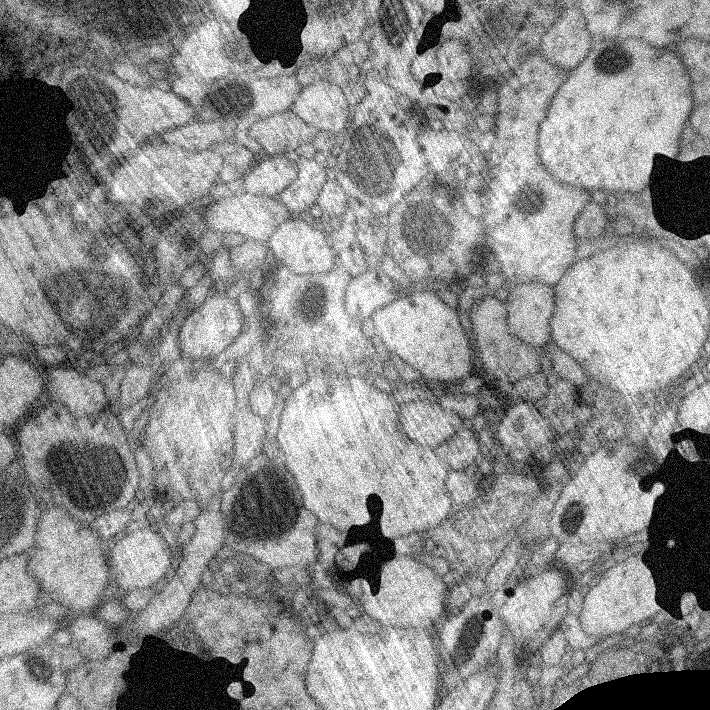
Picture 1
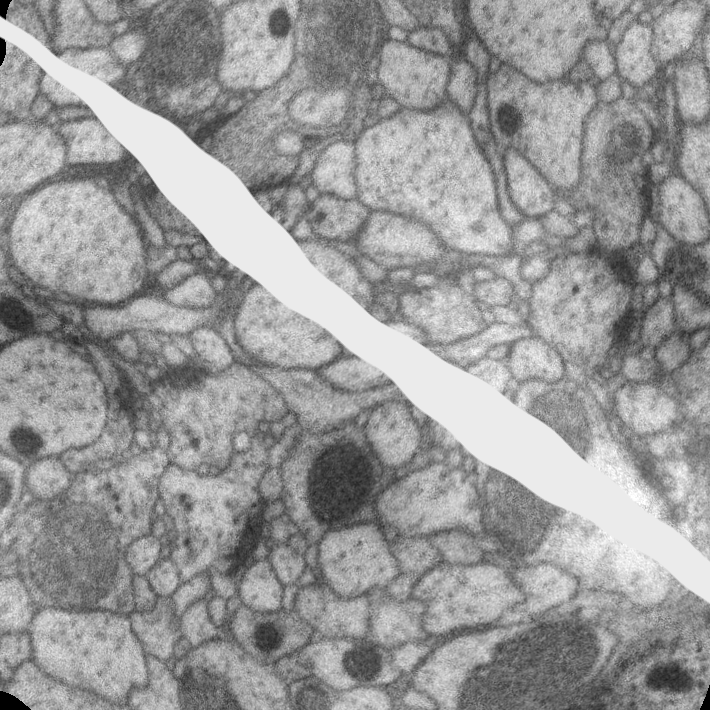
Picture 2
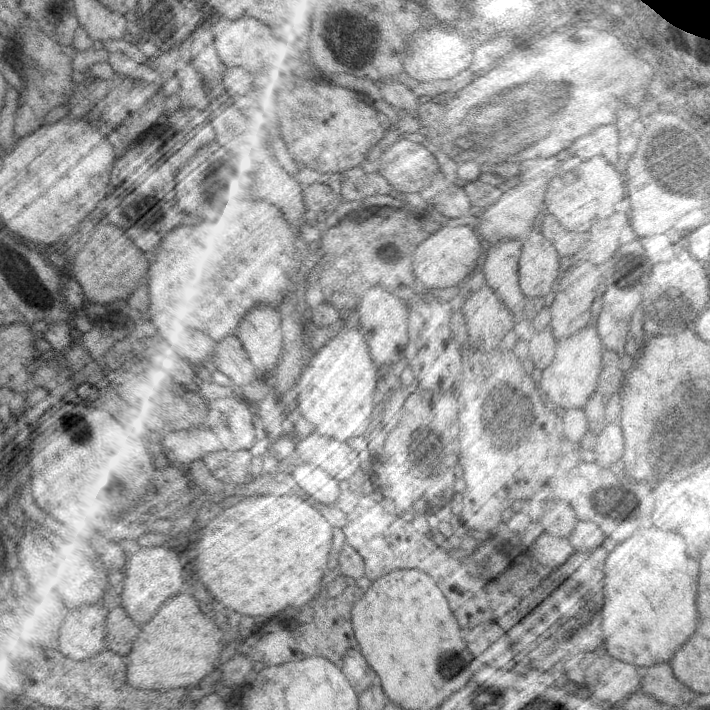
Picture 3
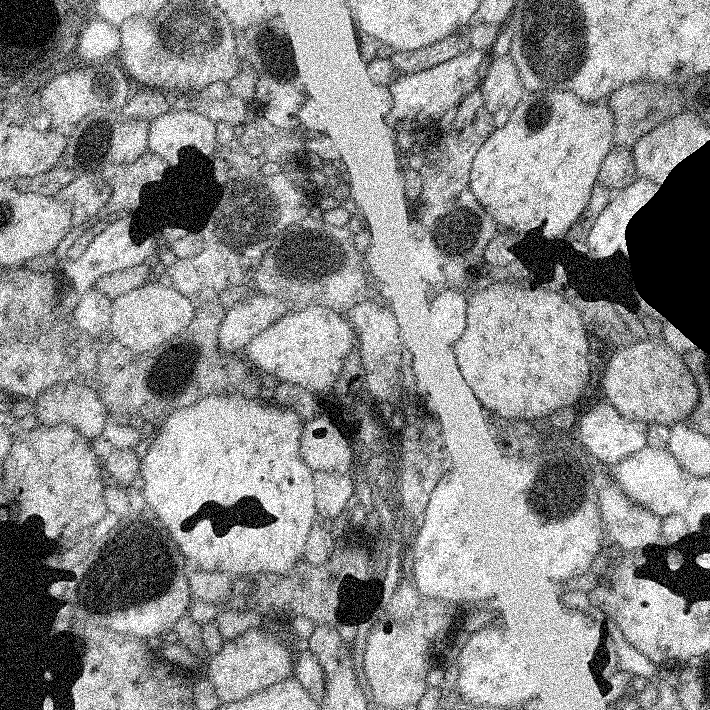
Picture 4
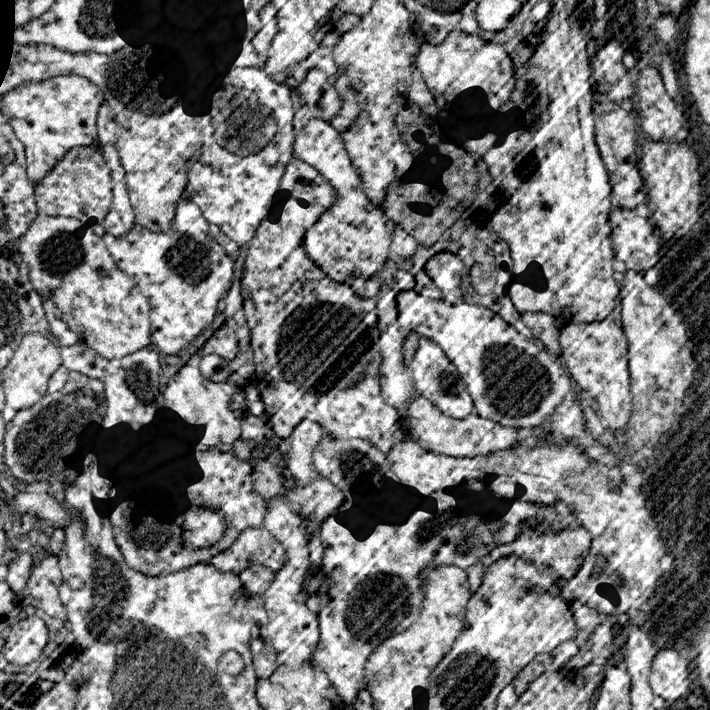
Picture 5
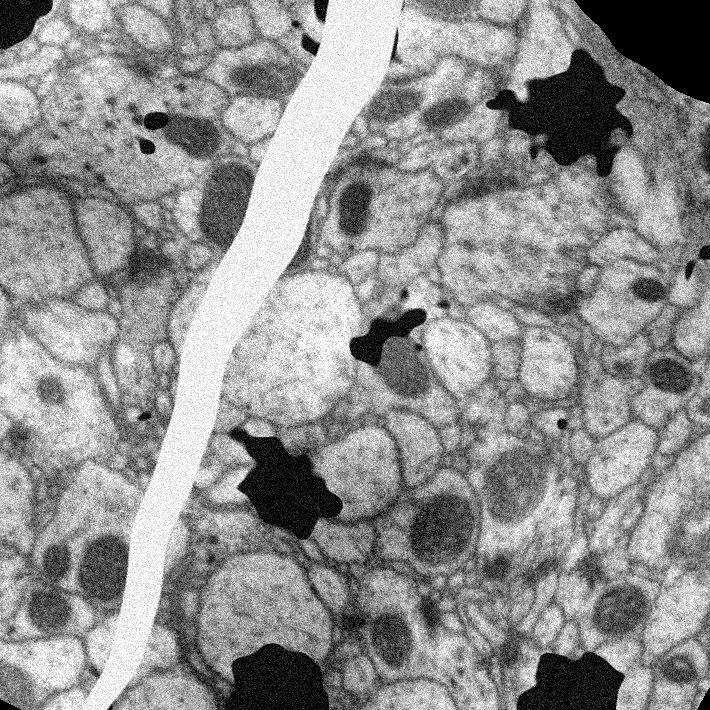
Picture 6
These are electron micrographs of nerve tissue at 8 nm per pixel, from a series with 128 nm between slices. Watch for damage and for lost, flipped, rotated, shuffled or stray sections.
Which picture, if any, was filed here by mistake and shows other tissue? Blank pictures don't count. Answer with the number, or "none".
5

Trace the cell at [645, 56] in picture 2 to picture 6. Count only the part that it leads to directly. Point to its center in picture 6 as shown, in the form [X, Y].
[87, 12]

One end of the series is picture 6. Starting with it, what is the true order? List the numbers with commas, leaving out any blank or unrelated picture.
6, 4, 1, 3, 2

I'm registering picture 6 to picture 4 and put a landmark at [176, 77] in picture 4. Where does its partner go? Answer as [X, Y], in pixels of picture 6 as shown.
[672, 476]

